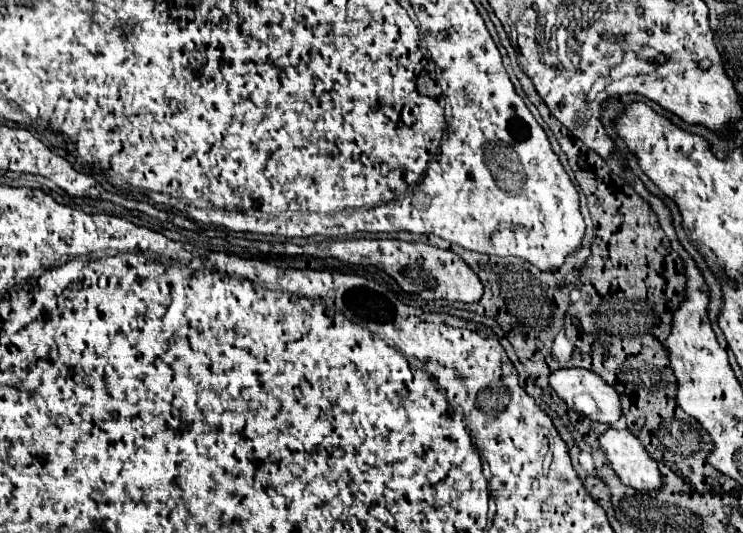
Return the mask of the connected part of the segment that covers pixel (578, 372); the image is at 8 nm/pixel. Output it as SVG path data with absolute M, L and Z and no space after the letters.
M563 368L557 370L549 376L549 382L553 386L553 390L559 394L559 398L563 398L567 402L567 406L595 422L607 422L607 424L615 424L621 418L621 400L619 394L615 392L613 386L609 386L601 376L597 376L591 370L585 368Z

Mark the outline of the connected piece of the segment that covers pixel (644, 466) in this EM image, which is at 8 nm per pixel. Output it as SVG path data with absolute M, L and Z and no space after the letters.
M609 428L599 436L599 444L605 448L607 458L623 484L647 492L663 488L663 476L657 462L649 456L635 434L629 430Z

